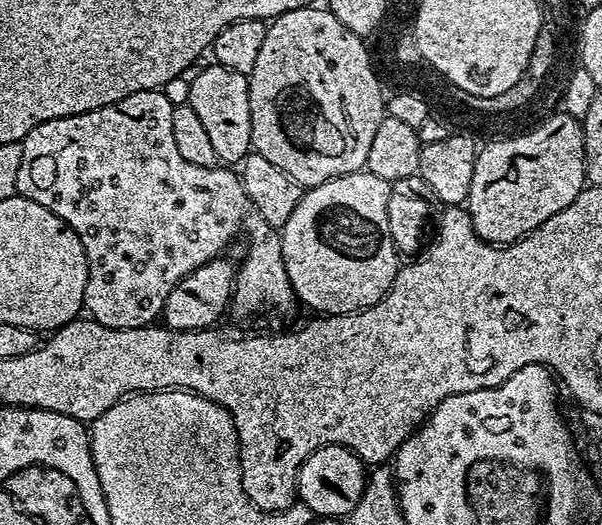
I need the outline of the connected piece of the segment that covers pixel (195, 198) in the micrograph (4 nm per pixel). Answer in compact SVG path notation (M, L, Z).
M161 89L135 91L115 103L98 109L76 113L70 117L47 119L35 126L21 142L23 159L19 163L17 193L47 207L47 211L59 215L59 219L66 221L75 231L75 235L79 235L79 243L83 243L83 251L87 255L89 264L84 308L87 313L89 309L88 316L92 320L109 329L140 329L143 325L154 324L161 316L161 308L165 306L167 295L171 295L171 291L184 277L201 269L214 257L222 256L226 252L225 248L232 243L233 236L240 231L245 216L250 216L251 213L249 196L245 194L240 176L234 170L233 173L229 170L232 168L199 167L195 163L187 163L187 159L179 155L179 147L175 147L175 134L171 131L173 107Z

